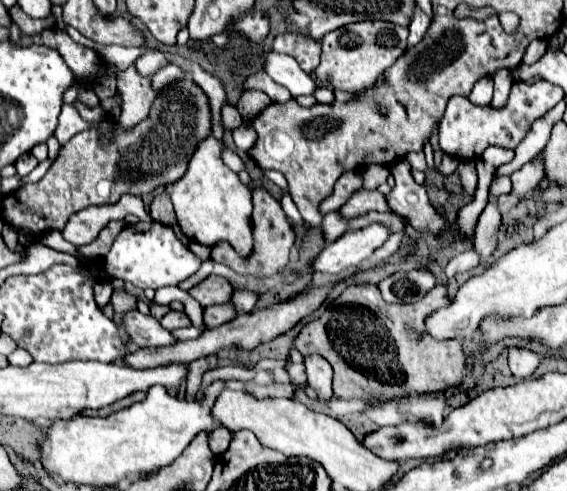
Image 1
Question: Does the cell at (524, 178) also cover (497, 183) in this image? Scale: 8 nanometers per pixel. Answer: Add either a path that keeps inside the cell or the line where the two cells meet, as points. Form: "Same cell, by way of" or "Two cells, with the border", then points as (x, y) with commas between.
Two cells, with the border (497, 201), (501, 195), (510, 195), (513, 192), (513, 187), (511, 187), (511, 180), (508, 176)

